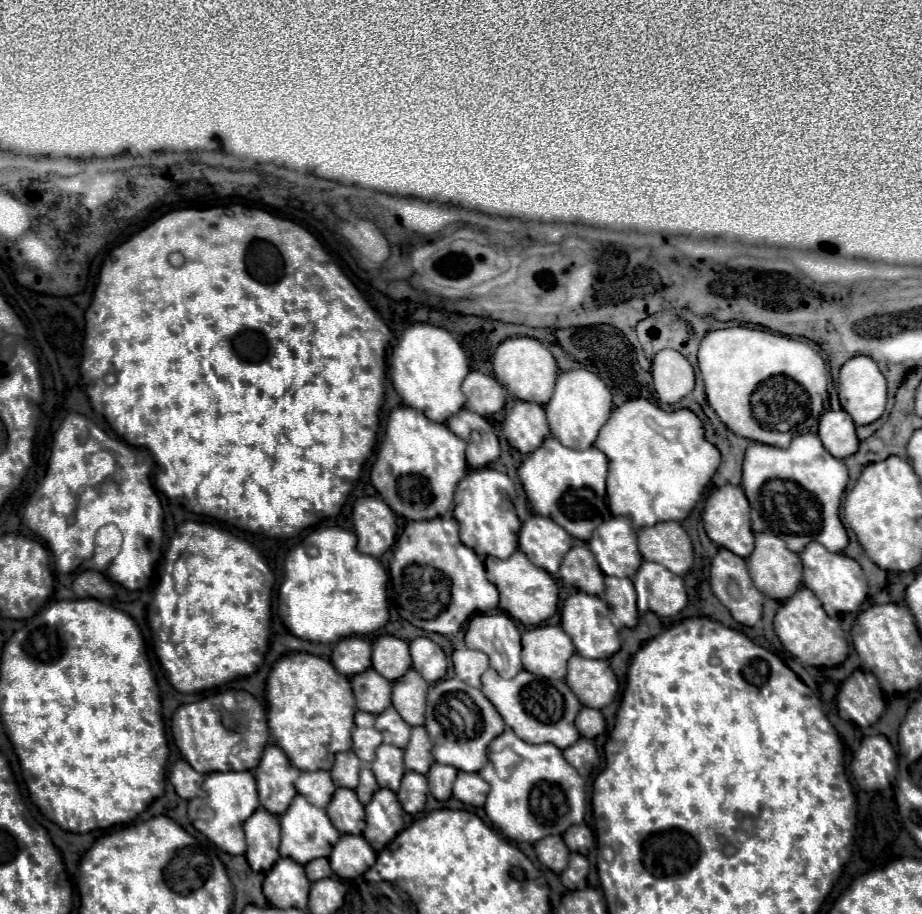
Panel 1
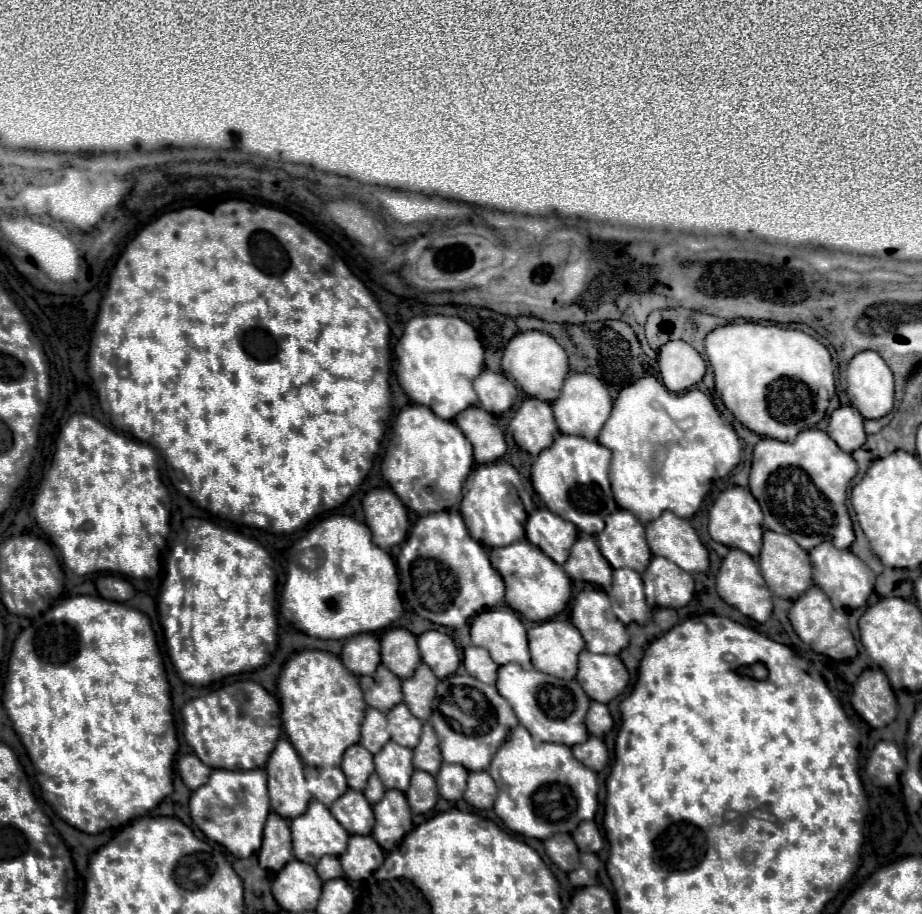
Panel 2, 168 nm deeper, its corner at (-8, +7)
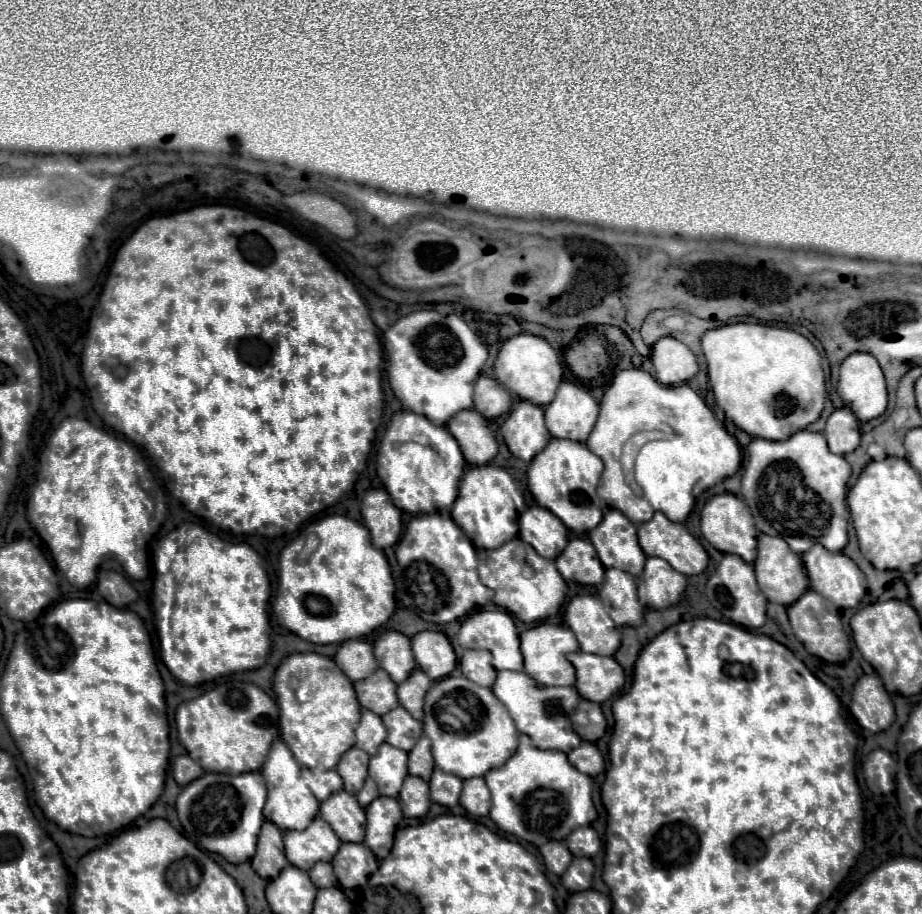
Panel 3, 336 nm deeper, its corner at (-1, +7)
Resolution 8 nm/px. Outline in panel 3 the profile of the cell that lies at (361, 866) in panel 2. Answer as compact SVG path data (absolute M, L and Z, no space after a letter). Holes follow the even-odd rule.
M345 842L333 858L333 870L343 888L357 888L377 870L377 858L365 844Z

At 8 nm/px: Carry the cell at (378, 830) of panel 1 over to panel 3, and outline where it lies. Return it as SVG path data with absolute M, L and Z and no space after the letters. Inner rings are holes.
M379 796L367 806L367 834L363 844L373 850L377 860L389 856L401 818L401 806L395 798Z

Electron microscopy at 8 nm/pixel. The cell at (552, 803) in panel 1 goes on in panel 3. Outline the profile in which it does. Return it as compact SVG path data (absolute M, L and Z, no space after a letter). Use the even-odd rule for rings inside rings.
M519 734L515 754L503 766L489 770L483 778L491 790L491 820L503 832L535 846L549 840L565 840L573 828L591 824L597 818L591 798L593 780L573 768L565 752L541 750L533 746L525 734Z

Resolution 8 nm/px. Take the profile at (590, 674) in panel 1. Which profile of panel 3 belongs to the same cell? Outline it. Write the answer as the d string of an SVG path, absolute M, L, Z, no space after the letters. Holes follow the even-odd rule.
M573 652L567 656L575 666L577 692L591 702L605 702L625 682L623 668L611 656L597 656L587 652Z

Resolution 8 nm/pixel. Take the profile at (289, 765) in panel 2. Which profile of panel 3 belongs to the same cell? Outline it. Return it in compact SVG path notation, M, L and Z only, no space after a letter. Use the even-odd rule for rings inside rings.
M283 740L273 742L271 752L261 768L261 774L265 776L265 784L267 784L267 802L263 812L267 820L273 820L273 824L277 824L281 830L289 830L289 828L305 828L305 824L309 824L309 820L317 816L319 812L317 796L309 788L303 776L303 768L299 768L295 756L289 752Z

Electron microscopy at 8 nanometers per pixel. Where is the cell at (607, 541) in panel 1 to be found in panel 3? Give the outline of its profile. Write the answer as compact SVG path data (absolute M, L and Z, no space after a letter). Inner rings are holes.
M607 510L601 524L589 532L599 560L605 568L621 568L639 576L645 566L645 552L637 542L637 530L629 518L617 510Z

